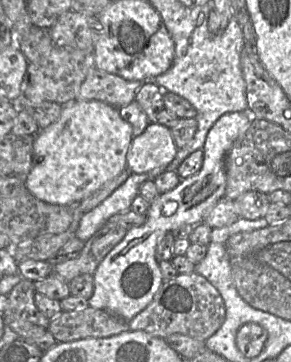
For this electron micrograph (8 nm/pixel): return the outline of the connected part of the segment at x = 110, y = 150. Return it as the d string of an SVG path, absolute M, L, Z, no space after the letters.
M76 100L60 105L63 109L59 120L34 135L32 168L25 178L25 186L41 201L67 205L81 202L127 168L126 156L133 141L133 130L120 116L119 109L99 100Z

